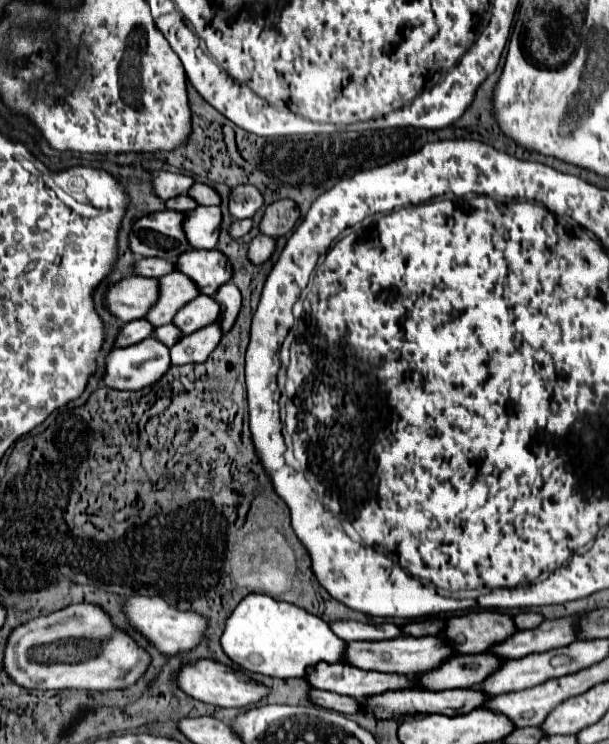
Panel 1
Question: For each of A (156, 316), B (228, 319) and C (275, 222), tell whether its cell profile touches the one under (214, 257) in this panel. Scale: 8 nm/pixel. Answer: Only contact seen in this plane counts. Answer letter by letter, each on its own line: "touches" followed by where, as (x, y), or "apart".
A: touches (190, 278)
B: touches (220, 286)
C: apart

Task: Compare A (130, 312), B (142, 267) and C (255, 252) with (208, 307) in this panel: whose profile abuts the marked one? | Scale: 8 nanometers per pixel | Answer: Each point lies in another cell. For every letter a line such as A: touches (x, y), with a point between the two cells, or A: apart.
A: apart
B: apart
C: apart

